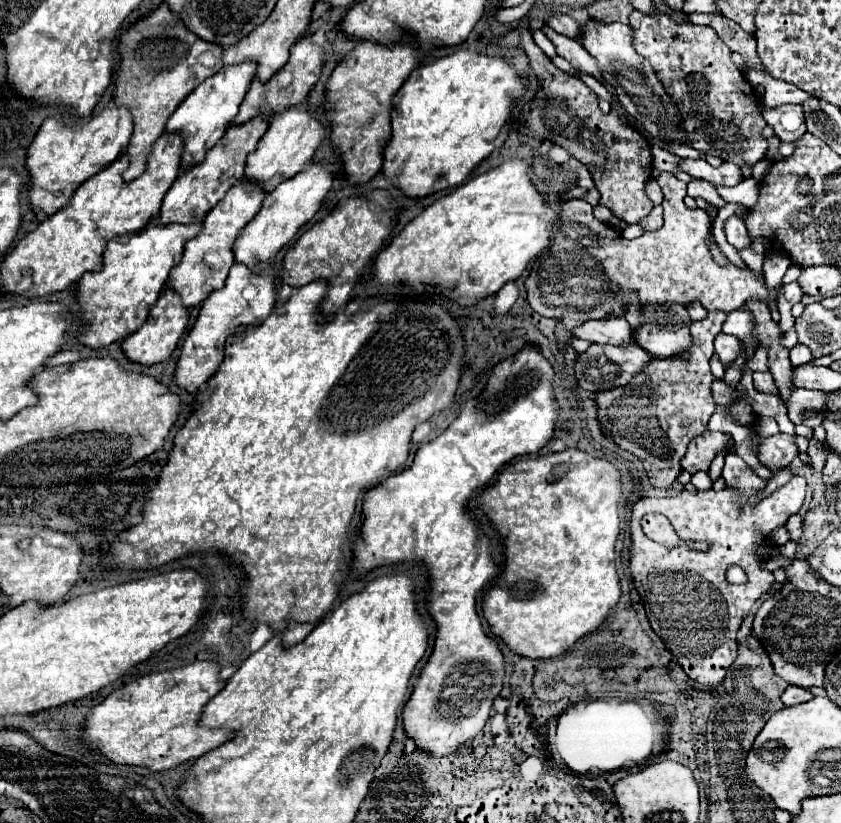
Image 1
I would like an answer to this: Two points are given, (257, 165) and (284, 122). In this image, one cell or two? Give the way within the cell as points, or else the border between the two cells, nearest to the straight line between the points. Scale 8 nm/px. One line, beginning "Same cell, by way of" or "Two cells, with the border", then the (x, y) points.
Same cell, by way of (275, 145)

